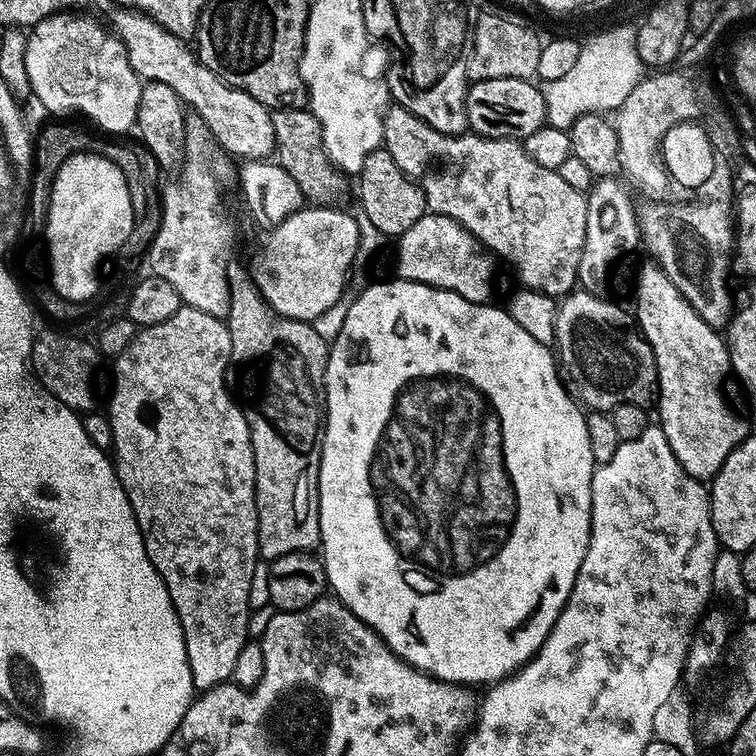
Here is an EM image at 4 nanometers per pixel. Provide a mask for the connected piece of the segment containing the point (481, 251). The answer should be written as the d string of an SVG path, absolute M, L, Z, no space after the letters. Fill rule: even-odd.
M426 214L422 218L418 218L418 222L414 222L414 226L410 226L410 230L406 230L406 234L398 237L397 244L400 245L396 248L395 275L399 279L422 282L426 286L450 290L475 304L487 304L493 299L492 283L496 280L497 261L489 255L477 236L467 232L461 224L454 222L450 217Z

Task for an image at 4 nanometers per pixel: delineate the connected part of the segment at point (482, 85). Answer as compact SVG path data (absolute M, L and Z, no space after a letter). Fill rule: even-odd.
M490 78L469 83L464 109L468 128L475 135L519 140L523 142L534 130L545 127L548 101L532 80L522 78Z

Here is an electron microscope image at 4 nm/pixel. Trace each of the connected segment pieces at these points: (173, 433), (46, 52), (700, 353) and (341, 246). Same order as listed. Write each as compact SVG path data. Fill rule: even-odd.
M181 306L166 322L158 322L158 326L140 328L130 346L115 357L112 368L112 397L108 400L106 415L113 430L111 451L114 453L114 467L122 486L126 490L126 498L130 498L130 506L134 510L134 518L140 527L140 533L146 546L146 554L150 562L154 562L154 570L166 582L166 590L176 607L178 622L184 631L186 642L186 658L190 662L193 689L203 690L232 680L234 664L238 662L238 654L242 654L242 646L249 643L248 615L250 615L250 590L254 582L257 564L261 563L258 546L258 506L256 505L256 467L254 466L254 446L248 420L244 409L234 397L228 393L228 384L224 375L228 372L228 364L232 359L232 331L221 317L206 314L206 310L198 310Z
M75 11L59 12L38 22L27 33L24 66L31 95L36 95L37 102L46 111L56 115L53 117L68 118L71 112L77 112L78 115L93 120L104 131L101 133L128 131L131 133L136 126L142 81L130 66L124 43L105 25L104 29L98 21L91 20L88 16L91 15L77 14Z
M658 266L644 268L640 272L640 281L636 284L636 308L634 319L640 333L646 338L650 350L656 359L656 382L658 385L658 401L660 400L660 420L658 426L666 434L666 442L670 442L670 450L674 450L674 458L691 476L704 482L715 476L716 471L726 462L726 458L734 449L750 435L748 424L732 409L728 396L724 393L724 379L730 376L730 361L725 337L700 317L698 310L682 298L682 294L666 278L666 274Z
M302 206L267 233L264 253L253 266L250 279L264 301L278 314L291 320L311 322L318 318L318 314L326 314L326 310L345 295L344 279L348 276L352 259L355 261L358 256L356 246L360 241L360 220L342 209L340 206Z

